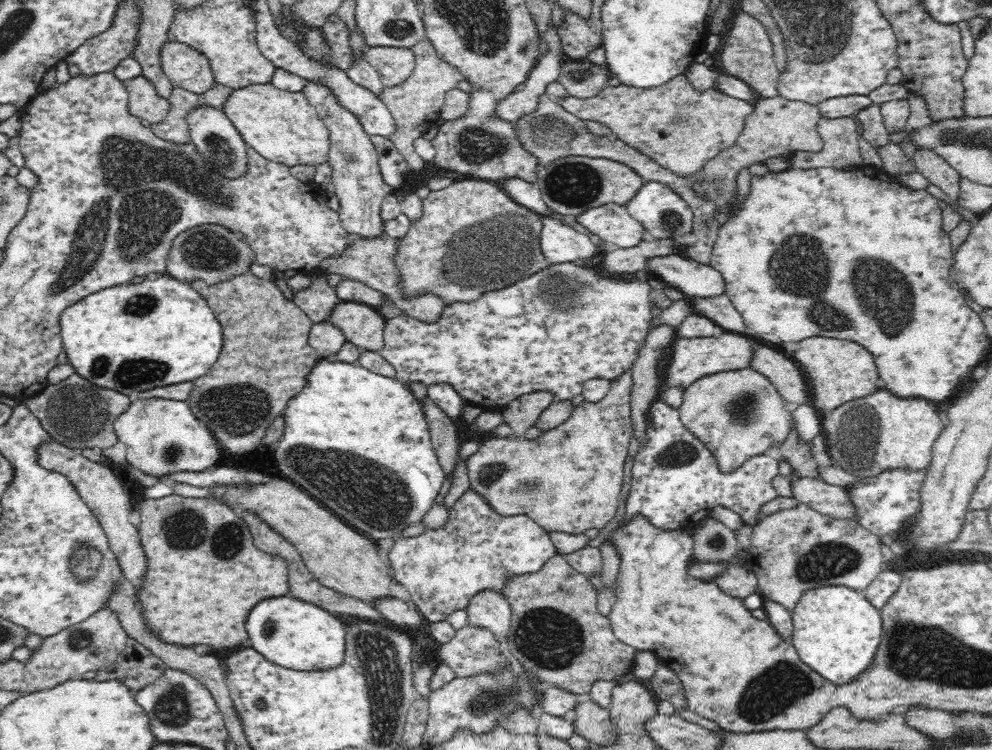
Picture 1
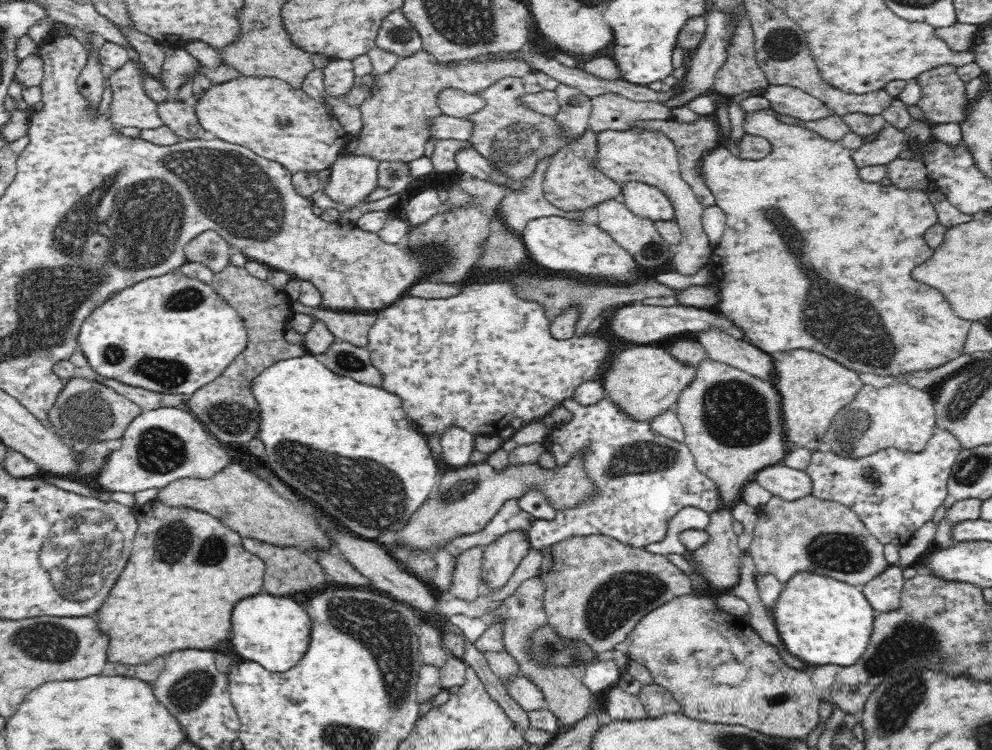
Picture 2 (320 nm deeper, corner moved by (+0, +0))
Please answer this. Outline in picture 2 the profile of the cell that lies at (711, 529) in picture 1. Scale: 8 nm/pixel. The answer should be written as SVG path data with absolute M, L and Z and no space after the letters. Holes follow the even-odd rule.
M718 508L708 514L709 522L705 530L710 533L710 542L698 551L689 552L691 563L708 582L712 582L718 588L731 590L740 581L741 550L738 548L737 536L732 529L732 522L735 518L728 509Z

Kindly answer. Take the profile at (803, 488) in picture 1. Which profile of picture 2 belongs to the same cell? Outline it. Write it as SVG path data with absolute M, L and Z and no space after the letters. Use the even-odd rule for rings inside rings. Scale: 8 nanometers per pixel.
M781 463L759 469L753 478L762 488L787 501L810 495L812 479L803 470Z

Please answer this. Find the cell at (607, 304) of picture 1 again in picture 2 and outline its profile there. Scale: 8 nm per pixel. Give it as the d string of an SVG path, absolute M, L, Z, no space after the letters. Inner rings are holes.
M490 281L482 284L474 283L473 285L465 285L463 291L458 296L451 296L450 298L418 298L406 294L387 307L379 309L376 320L369 329L366 348L369 350L372 365L382 375L380 387L386 390L386 392L392 392L392 394L402 396L402 402L404 402L404 408L402 408L402 411L404 411L404 419L408 419L416 427L416 430L420 431L427 440L430 437L438 437L441 440L441 436L450 427L460 427L476 437L484 435L496 436L514 418L520 418L525 423L541 420L553 408L558 407L562 400L571 398L574 390L578 386L586 381L592 381L593 376L600 374L606 360L612 354L606 336L600 336L600 334L582 336L582 338L572 337L566 340L554 340L550 334L550 330L548 330L549 322L550 320L546 317L542 305L530 303L518 297L514 293L514 289L512 289L510 283L500 281Z

